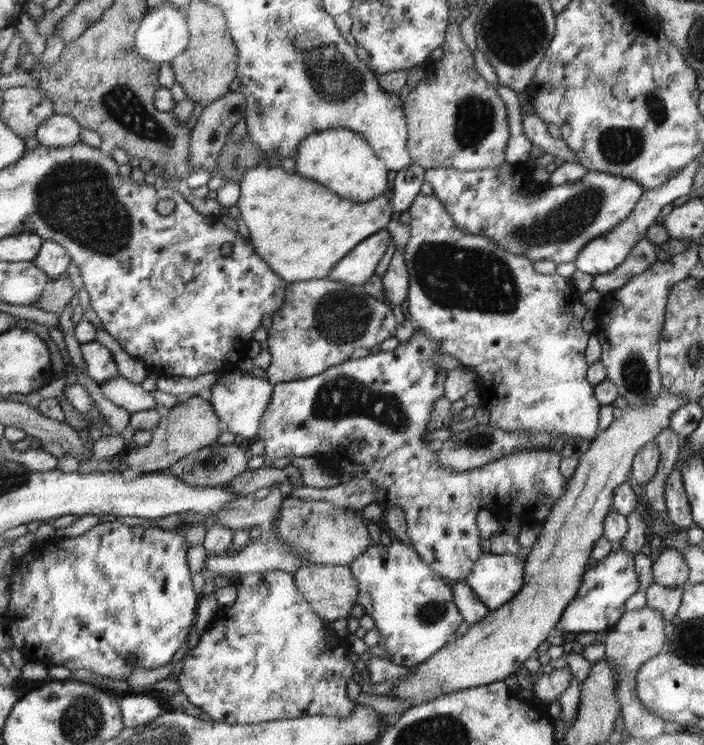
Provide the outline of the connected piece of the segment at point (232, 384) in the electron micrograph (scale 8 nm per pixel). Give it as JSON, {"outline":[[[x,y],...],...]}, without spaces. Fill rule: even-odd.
{"outline":[[[239,368],[222,373],[222,379],[212,387],[210,401],[222,422],[223,430],[236,434],[242,443],[255,439],[259,434],[263,416],[271,404],[274,388],[268,380],[244,373]]]}

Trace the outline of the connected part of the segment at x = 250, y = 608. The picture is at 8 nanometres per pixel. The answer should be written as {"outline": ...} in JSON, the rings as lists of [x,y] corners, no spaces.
{"outline":[[[270,570],[263,574],[238,576],[234,582],[237,588],[237,597],[234,604],[231,607],[226,607],[226,610],[224,610],[224,614],[226,614],[224,622],[212,622],[205,633],[199,636],[200,640],[198,644],[186,654],[180,675],[177,676],[180,691],[187,696],[188,700],[194,704],[194,706],[197,706],[200,710],[209,714],[212,721],[231,725],[247,725],[316,715],[346,718],[346,716],[350,716],[355,710],[354,702],[346,696],[346,682],[348,682],[348,678],[352,678],[352,674],[354,674],[354,662],[352,663],[352,668],[348,668],[348,674],[344,674],[346,680],[334,680],[334,676],[326,674],[326,670],[318,666],[318,664],[320,664],[320,662],[318,662],[318,656],[330,650],[330,648],[326,646],[326,638],[328,638],[326,624],[324,624],[324,620],[322,620],[319,613],[315,612],[314,606],[306,599],[303,593],[299,591],[298,585],[294,584],[295,578],[292,578],[292,575],[293,574],[288,574],[288,572],[283,572],[282,570]]]}

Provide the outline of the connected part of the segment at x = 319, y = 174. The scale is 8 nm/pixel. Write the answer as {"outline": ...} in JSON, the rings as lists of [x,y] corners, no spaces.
{"outline":[[[347,128],[312,131],[302,140],[296,160],[296,172],[323,184],[344,199],[368,202],[386,193],[388,178],[386,164],[375,156],[374,150],[359,132]]]}

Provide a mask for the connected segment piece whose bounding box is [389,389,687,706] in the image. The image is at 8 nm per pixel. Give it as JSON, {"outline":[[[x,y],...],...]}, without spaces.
{"outline":[[[666,389],[663,394],[656,395],[656,398],[650,399],[640,407],[628,406],[623,411],[622,417],[616,419],[606,430],[600,431],[591,441],[589,449],[579,456],[578,466],[569,479],[566,492],[551,508],[536,542],[525,557],[527,575],[524,579],[524,588],[520,588],[514,599],[490,611],[480,623],[470,626],[466,634],[453,639],[448,646],[440,648],[432,658],[412,667],[412,671],[404,679],[394,683],[389,696],[408,702],[408,706],[418,705],[440,695],[503,681],[510,674],[520,670],[524,662],[536,652],[536,648],[550,636],[552,628],[557,628],[559,620],[563,618],[562,612],[567,610],[568,604],[579,594],[583,576],[586,574],[586,560],[590,558],[592,548],[595,548],[598,540],[604,538],[605,520],[614,510],[615,491],[621,484],[628,482],[628,474],[635,456],[639,454],[639,448],[651,443],[652,440],[655,441],[664,428],[670,428],[671,415],[686,403],[684,395],[676,395]]]}

